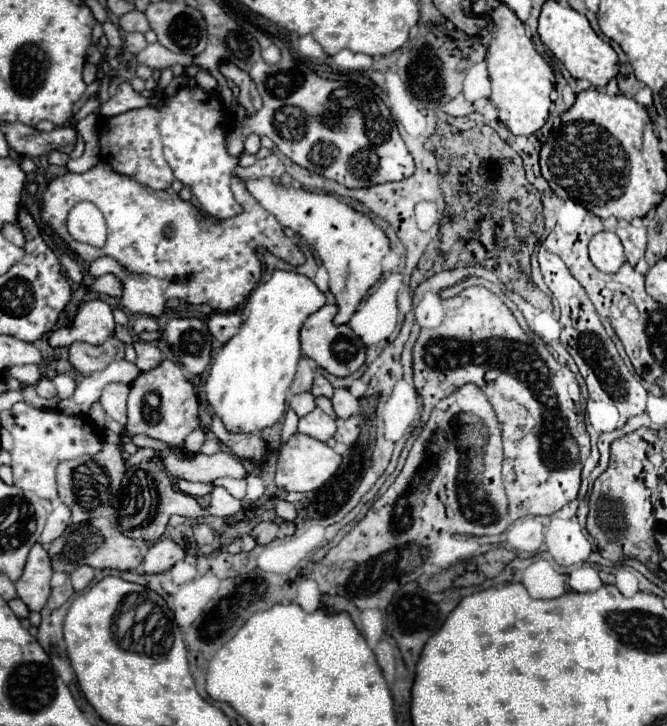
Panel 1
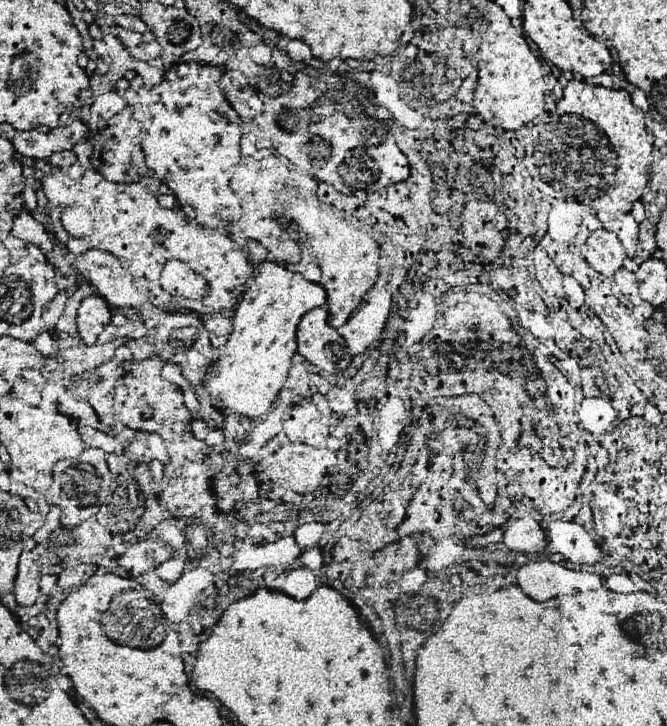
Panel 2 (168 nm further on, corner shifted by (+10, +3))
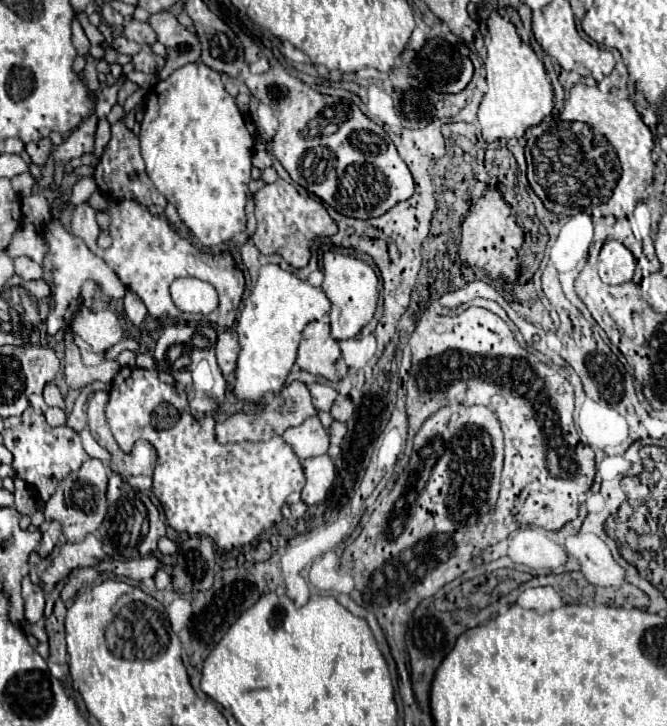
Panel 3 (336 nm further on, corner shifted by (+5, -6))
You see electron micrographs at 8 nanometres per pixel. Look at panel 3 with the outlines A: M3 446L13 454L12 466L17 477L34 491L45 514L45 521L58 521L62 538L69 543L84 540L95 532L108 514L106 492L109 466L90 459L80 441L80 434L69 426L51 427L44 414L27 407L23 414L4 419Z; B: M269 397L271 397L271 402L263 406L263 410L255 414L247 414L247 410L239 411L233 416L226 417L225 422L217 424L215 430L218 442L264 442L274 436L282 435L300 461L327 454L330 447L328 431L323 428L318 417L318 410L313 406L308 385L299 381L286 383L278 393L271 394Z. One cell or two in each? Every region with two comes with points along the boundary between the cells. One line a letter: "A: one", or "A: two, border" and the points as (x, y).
A: two, border (89, 459), (78, 469), (71, 471), (57, 485), (42, 505)
B: two, border (317, 416), (307, 417), (301, 423), (289, 427), (282, 435)

